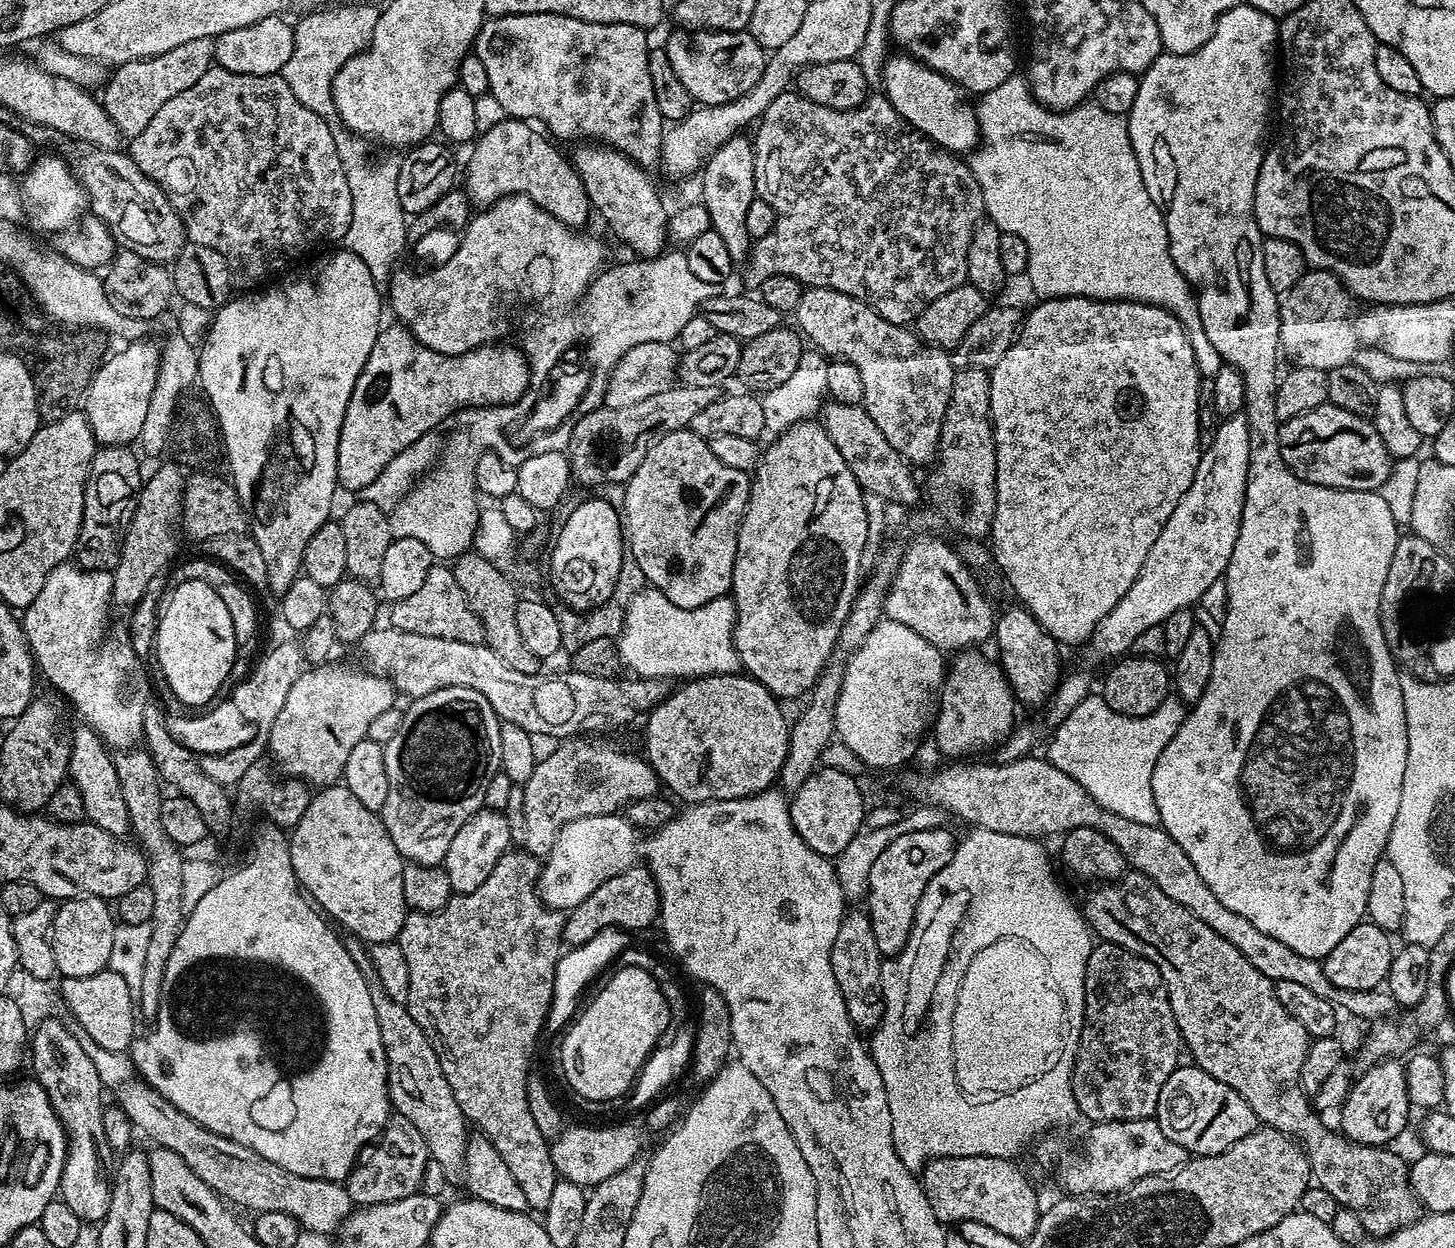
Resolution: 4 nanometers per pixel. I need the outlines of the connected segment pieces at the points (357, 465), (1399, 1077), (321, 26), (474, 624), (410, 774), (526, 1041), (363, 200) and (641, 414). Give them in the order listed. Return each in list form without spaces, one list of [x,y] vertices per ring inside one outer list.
[[[401,332],[401,336],[396,336],[393,340],[387,340],[387,335],[382,334],[374,342],[374,350],[370,350],[370,358],[366,358],[366,366],[362,374],[358,374],[358,382],[346,406],[346,418],[342,422],[338,442],[336,483],[341,489],[349,488],[352,494],[359,493],[361,488],[374,482],[386,464],[416,439],[439,429],[439,424],[448,415],[449,419],[457,410],[479,405],[484,388],[488,388],[489,405],[508,406],[516,402],[512,400],[518,399],[530,383],[530,364],[525,353],[519,347],[511,348],[504,344],[508,342],[484,344],[481,348],[463,352],[461,356],[443,356],[422,346],[411,332]]]
[[[1388,1059],[1363,1073],[1348,1091],[1343,1108],[1339,1109],[1339,1131],[1353,1144],[1388,1146],[1408,1124],[1410,1101],[1406,1090],[1404,1064],[1399,1059]]]
[[[360,4],[357,8],[340,8],[337,12],[326,13],[325,16],[304,16],[300,21],[295,21],[294,50],[282,73],[290,90],[294,90],[294,98],[304,100],[308,96],[320,96],[311,105],[314,114],[325,118],[335,117],[332,83],[336,72],[351,56],[367,49],[380,14],[379,7]]]
[[[433,563],[430,574],[426,574],[422,586],[414,594],[395,601],[392,607],[391,627],[410,634],[430,635],[433,638],[461,640],[462,643],[484,644],[484,628],[468,605],[462,586],[456,580],[455,571],[447,563]]]
[[[462,686],[436,689],[425,696],[415,697],[410,704],[404,708],[398,734],[384,745],[390,794],[386,794],[386,806],[382,806],[378,815],[405,861],[436,866],[443,861],[446,850],[450,850],[454,834],[458,834],[468,819],[484,807],[486,782],[501,771],[499,730],[502,721],[482,694]]]
[[[509,850],[504,857],[490,870],[490,878],[478,886],[473,892],[453,894],[448,899],[446,906],[440,912],[414,912],[409,911],[407,918],[398,937],[398,943],[409,964],[409,992],[406,1001],[409,1013],[413,1016],[418,1026],[424,1028],[431,1037],[431,1042],[436,1048],[437,1057],[441,1062],[442,1074],[452,1087],[454,1098],[458,1106],[464,1111],[469,1121],[476,1124],[481,1133],[488,1137],[490,1143],[498,1150],[508,1166],[510,1174],[514,1174],[514,1182],[522,1186],[522,1194],[526,1194],[526,1202],[529,1209],[547,1210],[550,1206],[550,1196],[554,1194],[554,1186],[558,1179],[558,1173],[552,1161],[550,1142],[542,1136],[538,1130],[538,1123],[530,1110],[530,1102],[527,1101],[527,1084],[532,1068],[532,1051],[536,1048],[536,1039],[542,1036],[544,1020],[547,1018],[548,1008],[552,1004],[554,994],[554,980],[556,964],[562,955],[562,937],[564,934],[565,913],[553,910],[544,905],[537,888],[540,879],[541,861],[537,857],[523,850]]]
[[[355,139],[343,141],[342,156],[346,161],[344,173],[350,186],[352,195],[352,221],[346,230],[342,241],[343,247],[354,253],[362,262],[366,262],[366,270],[377,282],[384,282],[394,271],[392,262],[400,250],[400,243],[404,240],[404,220],[406,214],[398,202],[396,193],[396,179],[400,173],[400,160],[382,160],[376,165],[366,164],[360,156],[364,148]]]
[[[676,384],[633,404],[603,406],[585,411],[584,417],[573,426],[572,433],[568,436],[568,448],[566,447],[575,483],[589,484],[592,488],[599,484],[627,485],[634,470],[642,466],[644,453],[656,441],[666,434],[682,432],[695,425],[702,410],[706,410],[706,406],[710,406],[720,395],[720,386]]]

